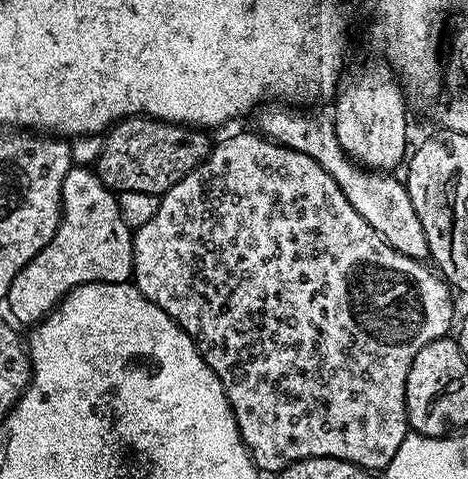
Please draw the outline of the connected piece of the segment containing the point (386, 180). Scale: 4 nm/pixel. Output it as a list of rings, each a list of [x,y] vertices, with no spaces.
[[[269,104],[256,115],[256,129],[272,142],[281,146],[289,146],[295,152],[303,152],[303,156],[311,156],[339,184],[343,196],[351,200],[351,208],[391,244],[403,256],[425,260],[430,257],[427,236],[424,235],[423,225],[416,215],[415,207],[408,194],[406,183],[389,172],[367,170],[358,166],[348,154],[343,152],[339,140],[335,136],[332,117],[321,114],[296,114],[294,107],[289,104]]]

